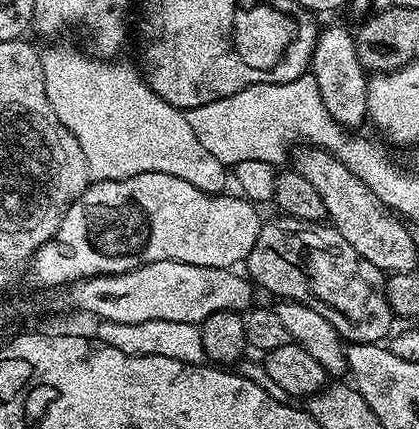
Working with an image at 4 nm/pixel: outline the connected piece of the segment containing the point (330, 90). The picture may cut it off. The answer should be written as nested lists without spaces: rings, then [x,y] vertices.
[[[333,24],[330,28],[322,27],[317,34],[311,74],[319,86],[319,98],[323,98],[323,106],[327,106],[327,114],[334,122],[346,130],[357,130],[366,123],[367,110],[367,73],[361,67],[355,54],[354,33],[349,32],[341,24]]]

